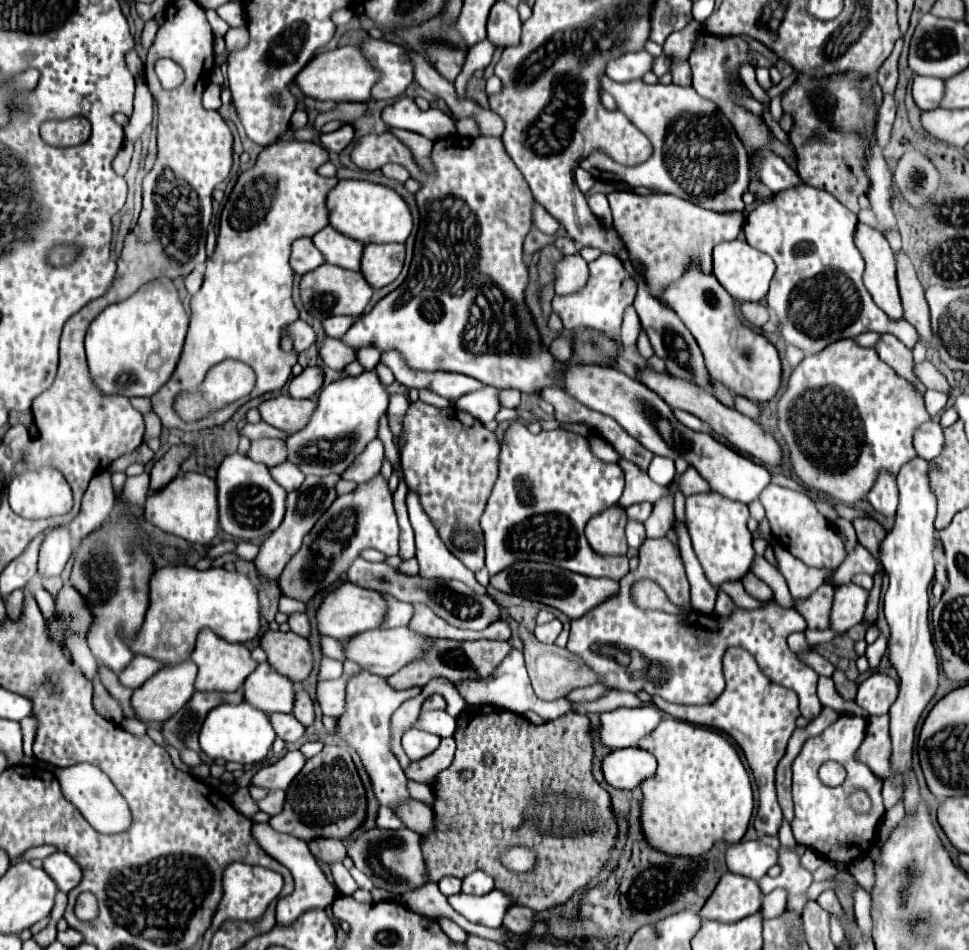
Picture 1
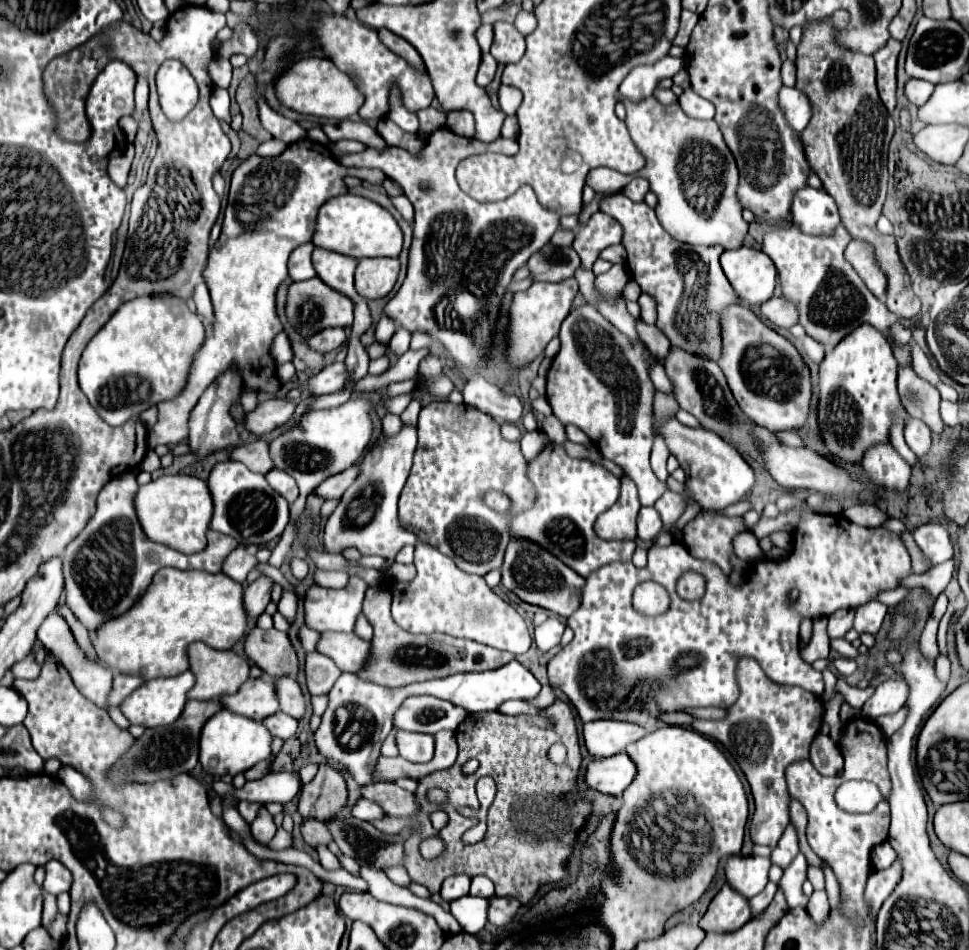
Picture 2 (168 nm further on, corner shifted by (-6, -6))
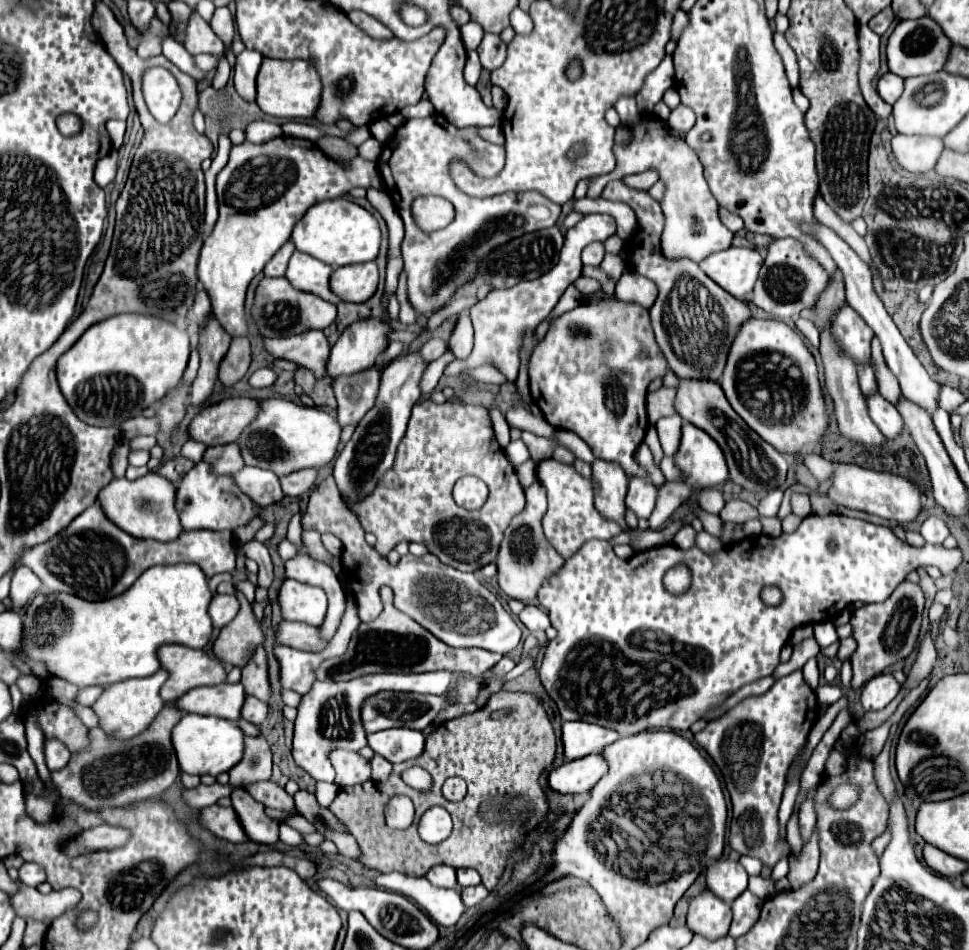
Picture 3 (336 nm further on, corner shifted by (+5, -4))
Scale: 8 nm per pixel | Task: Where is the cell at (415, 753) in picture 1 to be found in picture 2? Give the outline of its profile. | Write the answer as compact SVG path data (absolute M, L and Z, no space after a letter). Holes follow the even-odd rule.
M397 731L395 741L399 755L411 763L427 763L433 759L433 747L435 747L433 735Z

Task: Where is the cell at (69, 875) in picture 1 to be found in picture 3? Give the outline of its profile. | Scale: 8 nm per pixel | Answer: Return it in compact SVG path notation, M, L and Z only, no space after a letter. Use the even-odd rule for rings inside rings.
M24 863L20 867L20 881L28 887L38 887L40 883L46 881L46 871L38 863Z

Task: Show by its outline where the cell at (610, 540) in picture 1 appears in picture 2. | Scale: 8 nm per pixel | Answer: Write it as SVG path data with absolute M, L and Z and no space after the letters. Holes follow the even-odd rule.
M621 477L619 501L599 515L595 531L601 539L635 539L637 537L637 513L641 509L635 483L629 477Z

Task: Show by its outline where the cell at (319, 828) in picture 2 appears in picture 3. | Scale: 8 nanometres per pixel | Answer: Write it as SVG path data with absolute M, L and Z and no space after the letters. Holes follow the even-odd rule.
M264 781L264 783L252 783L246 787L246 791L260 801L264 807L276 809L276 811L284 811L288 815L296 815L296 805L294 799L276 783L272 781Z

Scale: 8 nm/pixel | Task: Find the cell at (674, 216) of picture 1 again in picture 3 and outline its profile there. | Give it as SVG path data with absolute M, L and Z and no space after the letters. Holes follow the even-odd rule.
M614 181L608 183L608 187L602 191L602 199L628 203L636 213L638 231L628 241L628 263L638 275L648 277L658 287L658 299L650 309L650 321L656 335L656 343L660 345L670 369L676 375L718 381L728 357L728 347L736 335L736 327L740 327L740 323L744 323L744 319L750 317L748 305L744 305L728 291L724 291L720 285L716 285L692 259L670 259L662 253L660 205L646 191L636 191L620 181ZM704 287L708 291L706 307Z

